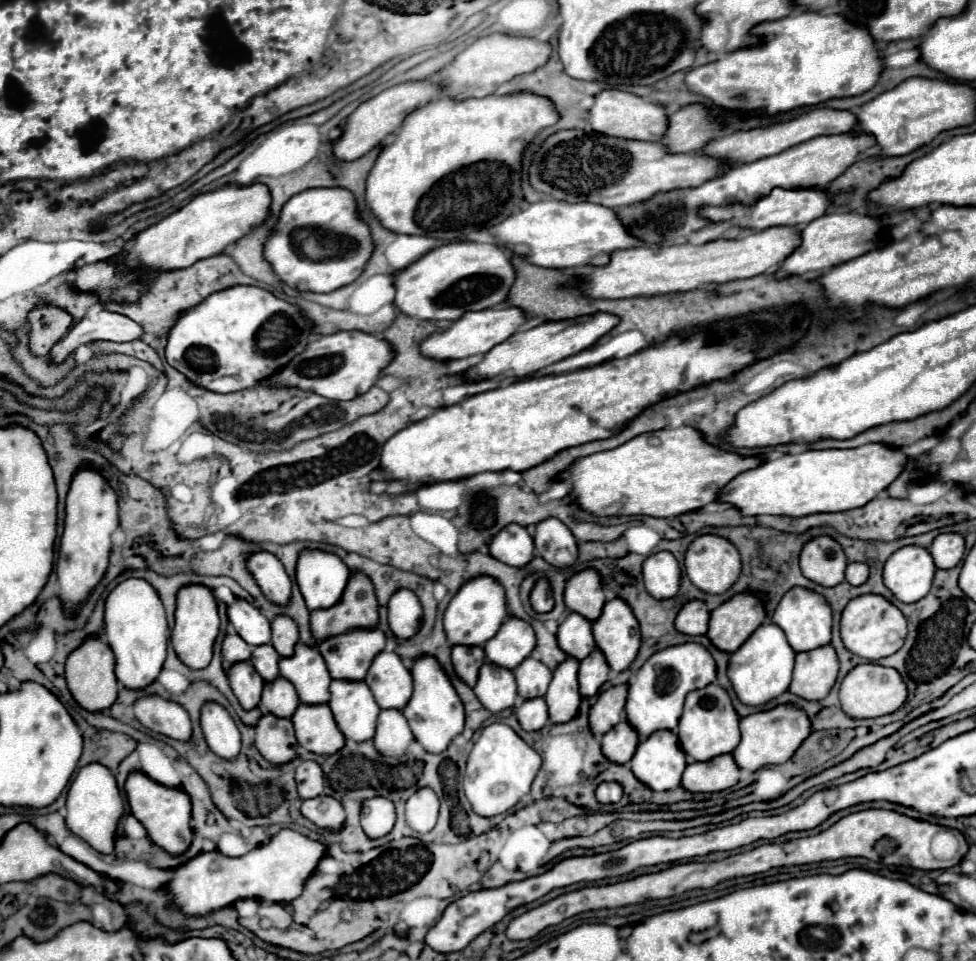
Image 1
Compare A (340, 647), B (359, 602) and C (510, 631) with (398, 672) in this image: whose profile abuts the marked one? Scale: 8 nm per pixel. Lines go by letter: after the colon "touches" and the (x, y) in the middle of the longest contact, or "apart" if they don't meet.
A: touches (371, 662)
B: apart
C: apart

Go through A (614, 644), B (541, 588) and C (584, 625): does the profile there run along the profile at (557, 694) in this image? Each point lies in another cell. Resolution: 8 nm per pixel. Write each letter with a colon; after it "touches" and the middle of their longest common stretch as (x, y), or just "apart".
A: apart
B: apart
C: touches (573, 657)

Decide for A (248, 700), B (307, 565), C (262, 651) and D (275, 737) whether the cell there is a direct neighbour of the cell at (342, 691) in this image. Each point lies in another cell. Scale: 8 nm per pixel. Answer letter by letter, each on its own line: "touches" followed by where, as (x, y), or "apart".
A: apart
B: apart
C: apart
D: apart

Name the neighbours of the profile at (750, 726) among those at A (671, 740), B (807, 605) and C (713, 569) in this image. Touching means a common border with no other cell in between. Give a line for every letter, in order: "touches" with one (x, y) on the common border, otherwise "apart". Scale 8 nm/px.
A: apart
B: apart
C: apart

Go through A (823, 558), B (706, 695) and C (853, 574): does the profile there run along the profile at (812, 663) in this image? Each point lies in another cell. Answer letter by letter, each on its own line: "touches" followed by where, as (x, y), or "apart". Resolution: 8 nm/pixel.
A: apart
B: apart
C: apart

